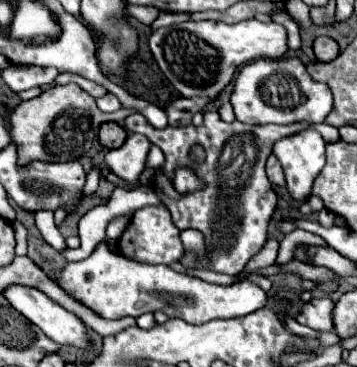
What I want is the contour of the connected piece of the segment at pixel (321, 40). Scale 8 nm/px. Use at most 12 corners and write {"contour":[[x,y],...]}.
{"contour":[[332,37],[314,41],[318,61],[332,61],[340,53],[340,45]]}

